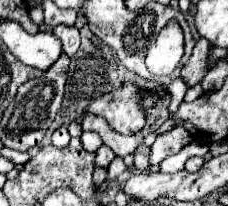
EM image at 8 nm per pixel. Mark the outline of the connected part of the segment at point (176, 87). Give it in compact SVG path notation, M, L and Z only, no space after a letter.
M175 78L169 86L167 86L167 92L171 94L171 104L169 104L169 112L175 114L177 112L177 106L179 102L183 100L185 92L187 92L187 84L181 80L181 78Z

